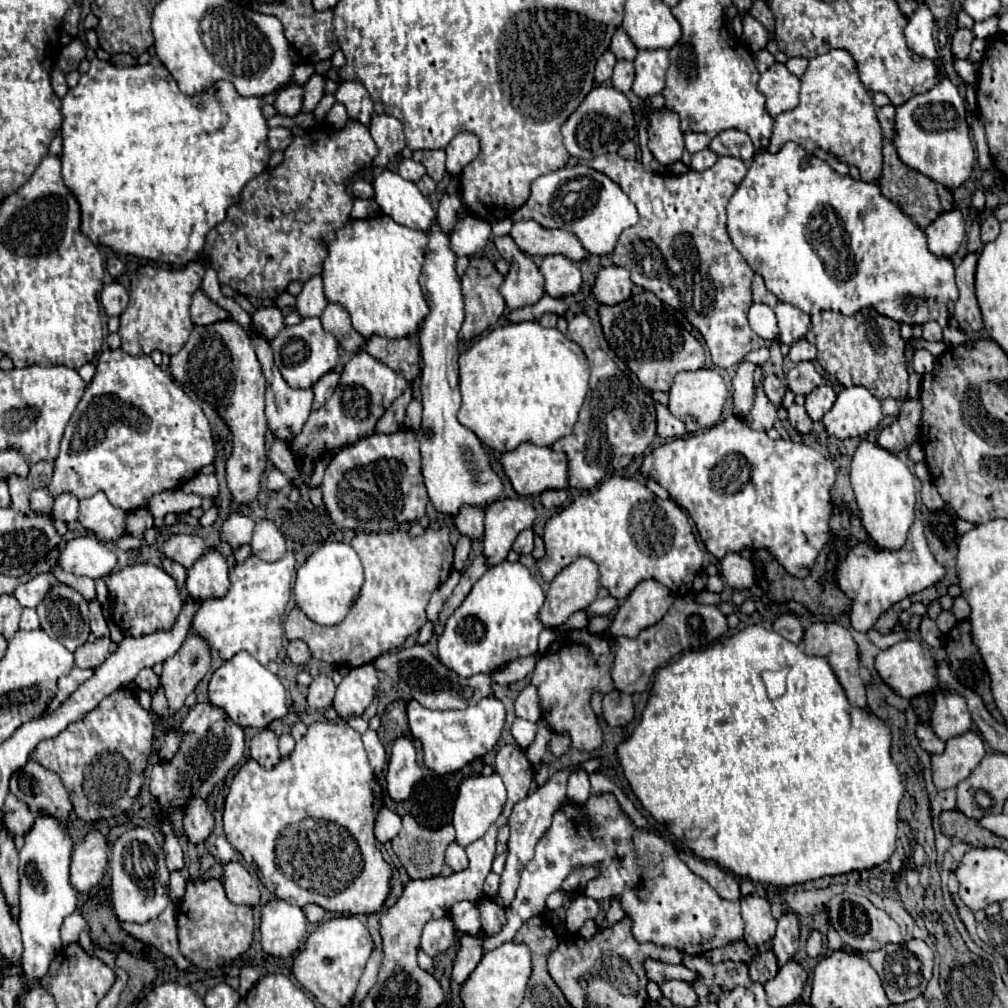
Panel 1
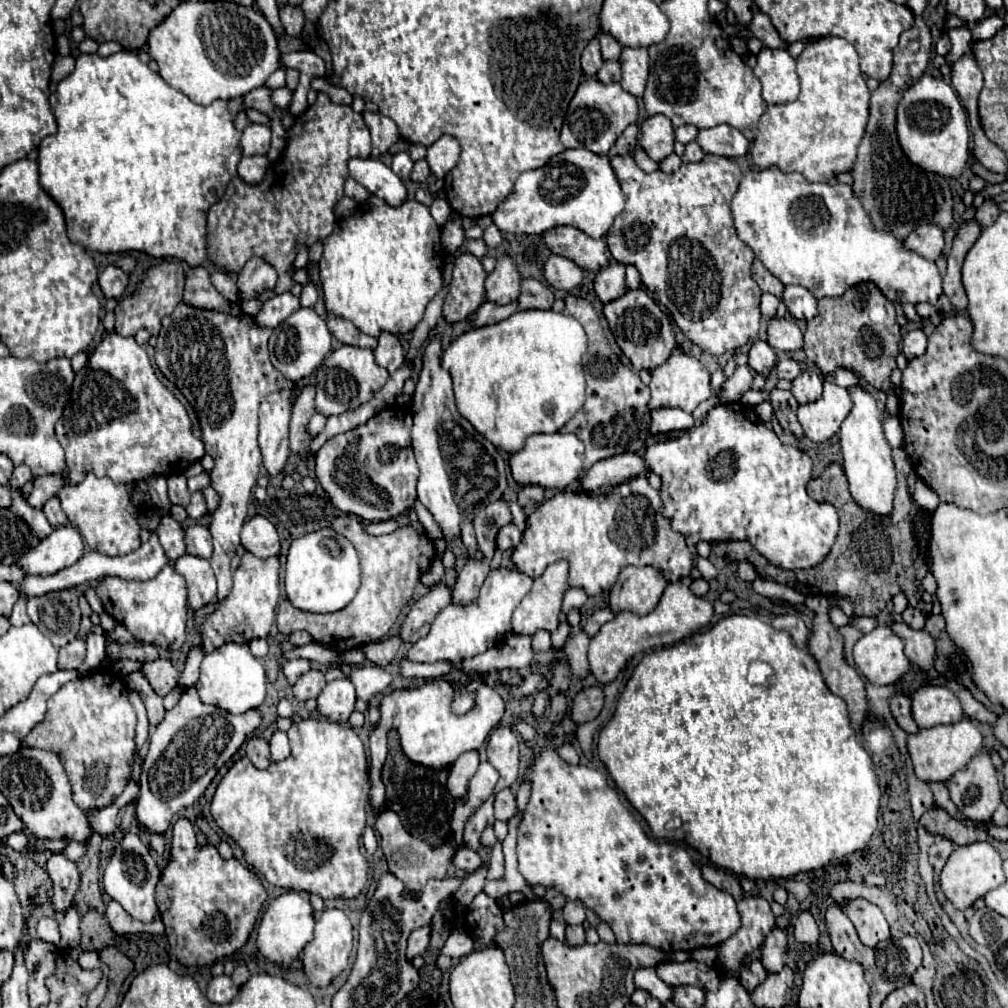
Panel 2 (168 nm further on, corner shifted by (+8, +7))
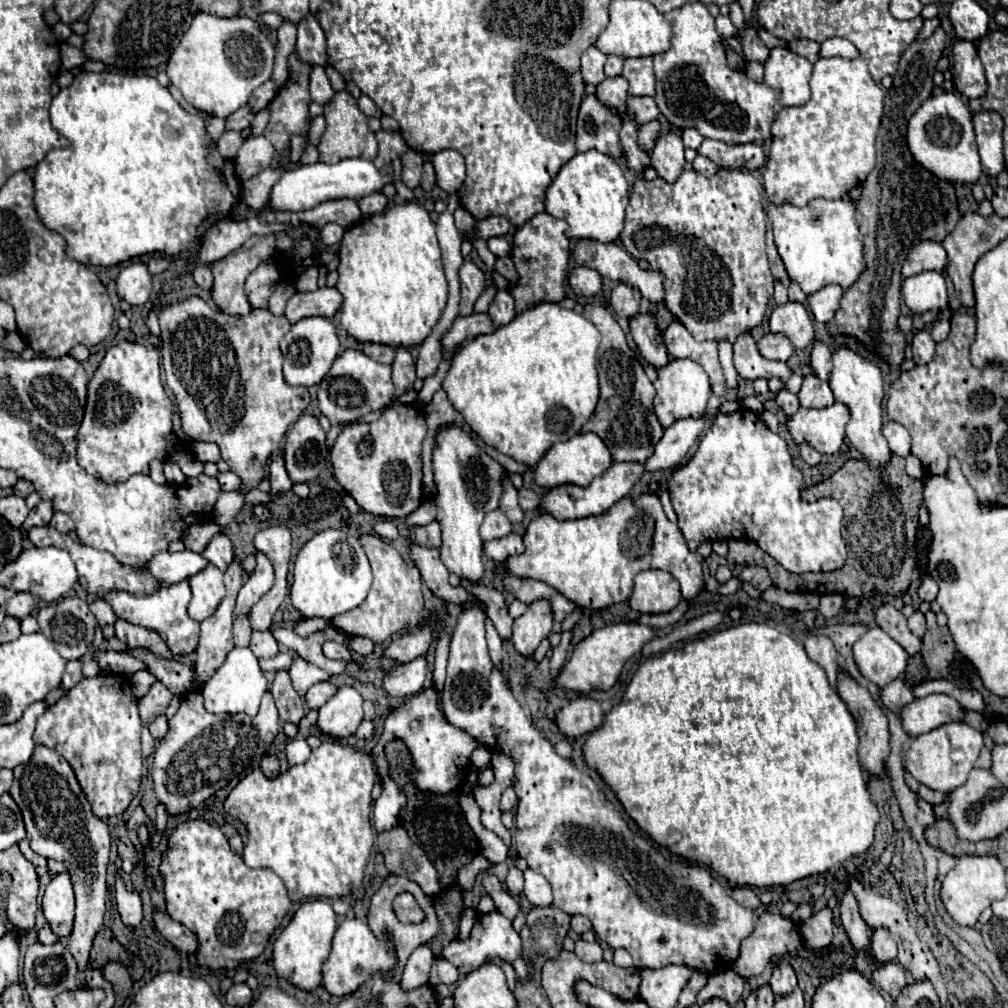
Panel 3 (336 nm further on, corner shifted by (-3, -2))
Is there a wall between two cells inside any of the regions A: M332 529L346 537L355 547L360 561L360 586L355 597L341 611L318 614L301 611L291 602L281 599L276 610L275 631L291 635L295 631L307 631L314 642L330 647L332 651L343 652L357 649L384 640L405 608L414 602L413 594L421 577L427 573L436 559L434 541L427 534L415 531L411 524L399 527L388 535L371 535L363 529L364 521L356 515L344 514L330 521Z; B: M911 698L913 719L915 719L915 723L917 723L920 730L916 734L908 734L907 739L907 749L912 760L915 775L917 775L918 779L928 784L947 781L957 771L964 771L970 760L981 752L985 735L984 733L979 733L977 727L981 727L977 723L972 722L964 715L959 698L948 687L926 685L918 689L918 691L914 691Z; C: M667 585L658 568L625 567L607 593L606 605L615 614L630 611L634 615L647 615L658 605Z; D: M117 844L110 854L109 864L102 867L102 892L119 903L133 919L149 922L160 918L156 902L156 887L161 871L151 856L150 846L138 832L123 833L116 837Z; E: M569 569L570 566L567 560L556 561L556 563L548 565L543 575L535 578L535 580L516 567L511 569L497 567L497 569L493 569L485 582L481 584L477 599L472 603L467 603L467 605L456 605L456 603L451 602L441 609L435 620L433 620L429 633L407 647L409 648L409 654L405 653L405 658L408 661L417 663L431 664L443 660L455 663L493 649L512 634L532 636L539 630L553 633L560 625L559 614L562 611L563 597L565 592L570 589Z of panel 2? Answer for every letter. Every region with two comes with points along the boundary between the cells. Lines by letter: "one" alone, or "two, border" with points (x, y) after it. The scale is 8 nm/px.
A: one
B: two, border (965, 716), (951, 724), (936, 724), (928, 728), (919, 729)
C: one
D: one
E: two, border (534, 580), (528, 593), (518, 603), (512, 613), (511, 626), (513, 633)

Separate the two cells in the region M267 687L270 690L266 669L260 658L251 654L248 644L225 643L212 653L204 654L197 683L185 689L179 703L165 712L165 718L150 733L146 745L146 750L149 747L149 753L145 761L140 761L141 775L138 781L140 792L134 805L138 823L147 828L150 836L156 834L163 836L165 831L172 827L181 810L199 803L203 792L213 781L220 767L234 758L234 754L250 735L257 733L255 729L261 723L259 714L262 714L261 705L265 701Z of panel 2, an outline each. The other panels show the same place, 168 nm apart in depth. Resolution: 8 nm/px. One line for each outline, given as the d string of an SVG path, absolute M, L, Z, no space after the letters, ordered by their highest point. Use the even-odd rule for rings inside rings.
M233 642L225 643L212 653L204 654L199 678L194 686L203 703L211 704L233 714L246 713L252 709L263 709L261 705L265 701L267 687L270 690L266 669L260 662L260 658L251 654L248 644Z
M195 686L189 687L182 692L179 703L173 709L165 712L165 718L157 725L157 728L150 733L146 750L149 753L145 761L141 760L141 775L138 781L140 792L138 799L134 802L136 808L136 819L138 823L145 826L150 836L161 835L172 827L180 811L199 803L208 785L213 781L220 767L234 754L241 745L248 740L250 735L257 733L255 729L261 723L261 710L252 709L242 714L233 714L224 711L211 704L205 704L199 698Z

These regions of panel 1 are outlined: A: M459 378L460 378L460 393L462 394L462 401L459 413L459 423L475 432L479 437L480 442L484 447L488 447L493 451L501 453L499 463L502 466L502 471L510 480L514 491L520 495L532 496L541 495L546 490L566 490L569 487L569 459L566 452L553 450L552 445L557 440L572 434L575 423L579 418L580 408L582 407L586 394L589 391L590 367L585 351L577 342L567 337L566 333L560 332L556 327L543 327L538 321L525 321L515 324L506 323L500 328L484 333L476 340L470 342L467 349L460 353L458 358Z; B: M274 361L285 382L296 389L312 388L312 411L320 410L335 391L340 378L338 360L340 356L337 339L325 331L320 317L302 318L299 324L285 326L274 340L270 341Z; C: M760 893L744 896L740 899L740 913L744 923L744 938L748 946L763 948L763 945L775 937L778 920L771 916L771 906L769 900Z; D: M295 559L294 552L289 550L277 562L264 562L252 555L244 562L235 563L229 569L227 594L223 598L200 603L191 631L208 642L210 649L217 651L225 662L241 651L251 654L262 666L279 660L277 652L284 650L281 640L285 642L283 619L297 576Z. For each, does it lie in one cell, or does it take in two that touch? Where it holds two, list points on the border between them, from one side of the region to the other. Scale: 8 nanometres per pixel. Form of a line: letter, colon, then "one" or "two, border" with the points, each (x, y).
A: two, border (551, 447), (523, 441), (515, 449), (505, 451), (501, 455)
B: two, border (336, 370), (325, 373), (312, 387)
C: one
D: one

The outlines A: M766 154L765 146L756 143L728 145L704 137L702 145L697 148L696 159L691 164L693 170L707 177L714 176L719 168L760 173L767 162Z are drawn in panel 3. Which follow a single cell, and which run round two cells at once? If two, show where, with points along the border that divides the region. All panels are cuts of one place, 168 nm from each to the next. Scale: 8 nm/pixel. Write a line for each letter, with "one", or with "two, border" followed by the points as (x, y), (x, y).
A: two, border (697, 155), (703, 155), (711, 159), (719, 167)

